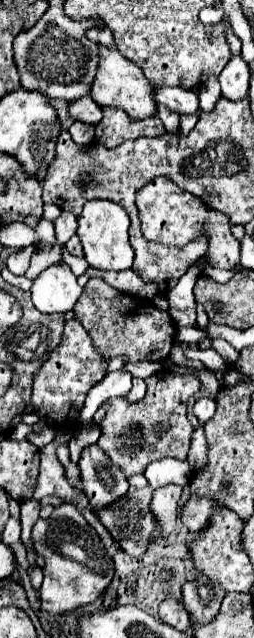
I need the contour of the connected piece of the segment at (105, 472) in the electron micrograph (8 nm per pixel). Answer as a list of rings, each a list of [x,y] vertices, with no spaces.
[[[85,447],[79,459],[79,467],[79,487],[87,495],[91,509],[105,509],[107,505],[113,505],[127,495],[127,479],[111,465],[111,461],[107,461],[107,455],[99,447]]]

